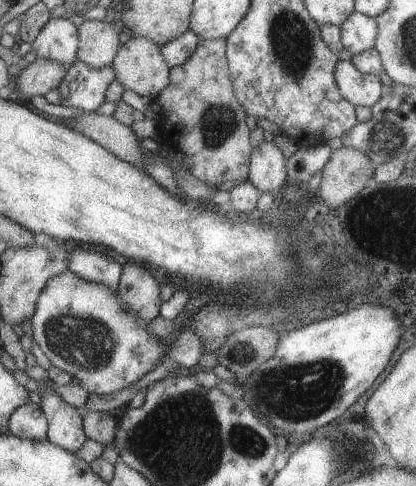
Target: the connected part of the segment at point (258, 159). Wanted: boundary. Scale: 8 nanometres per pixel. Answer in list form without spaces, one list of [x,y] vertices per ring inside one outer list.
[[[264,139],[252,148],[248,169],[248,180],[260,193],[278,196],[288,184],[286,157],[274,141]]]

